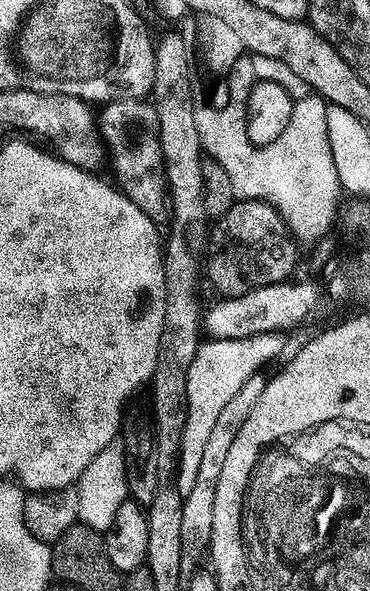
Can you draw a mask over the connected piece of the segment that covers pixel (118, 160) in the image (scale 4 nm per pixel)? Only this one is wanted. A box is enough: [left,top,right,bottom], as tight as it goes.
[98,99,166,220]

